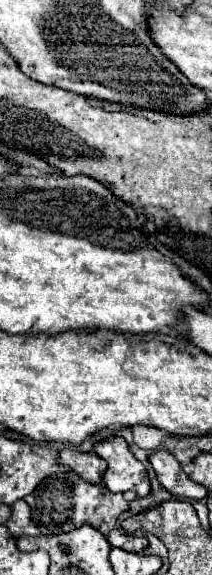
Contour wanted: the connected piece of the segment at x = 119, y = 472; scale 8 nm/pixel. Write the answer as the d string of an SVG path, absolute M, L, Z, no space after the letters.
M120 436L108 438L94 446L96 454L108 462L108 470L104 474L104 484L110 492L126 492L132 490L138 496L150 494L150 480L146 468L136 460L130 452L128 442Z

